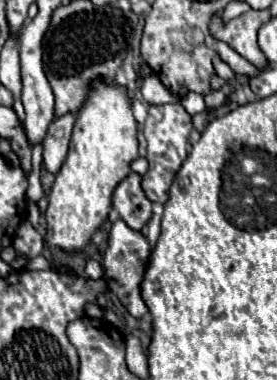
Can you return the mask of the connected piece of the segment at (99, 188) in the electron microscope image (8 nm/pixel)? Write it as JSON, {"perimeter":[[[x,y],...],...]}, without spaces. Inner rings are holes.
{"perimeter":[[[93,83],[91,95],[85,99],[75,121],[67,159],[49,193],[45,245],[63,251],[81,251],[91,243],[91,235],[103,225],[111,211],[115,187],[131,173],[131,161],[137,155],[137,123],[131,113],[131,99],[125,89],[115,83]]]}

